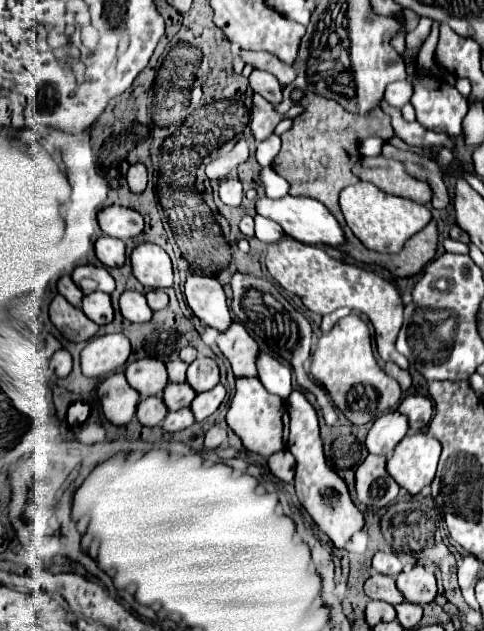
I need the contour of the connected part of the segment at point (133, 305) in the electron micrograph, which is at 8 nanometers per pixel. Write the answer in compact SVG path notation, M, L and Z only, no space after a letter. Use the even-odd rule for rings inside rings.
M123 291L119 299L119 309L121 309L121 315L131 323L145 323L153 315L153 311L145 301L145 295L137 291Z

